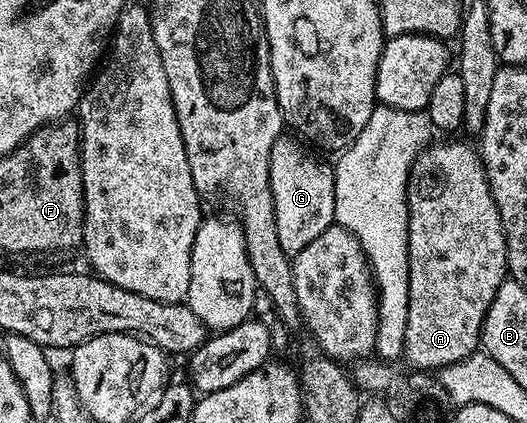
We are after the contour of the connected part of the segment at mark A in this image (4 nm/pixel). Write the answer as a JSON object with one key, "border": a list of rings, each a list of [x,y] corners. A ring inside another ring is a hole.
{"border":[[[447,139],[444,145],[432,143],[420,153],[413,167],[409,171],[407,180],[407,210],[409,211],[409,227],[407,228],[407,242],[409,243],[409,315],[405,323],[405,347],[403,357],[409,364],[415,365],[419,371],[438,371],[458,361],[470,357],[480,348],[483,335],[483,320],[493,303],[495,293],[501,287],[501,283],[508,280],[507,271],[507,236],[501,223],[501,215],[497,211],[497,203],[491,194],[491,188],[485,175],[483,158],[474,144],[466,145],[459,139]]]}

